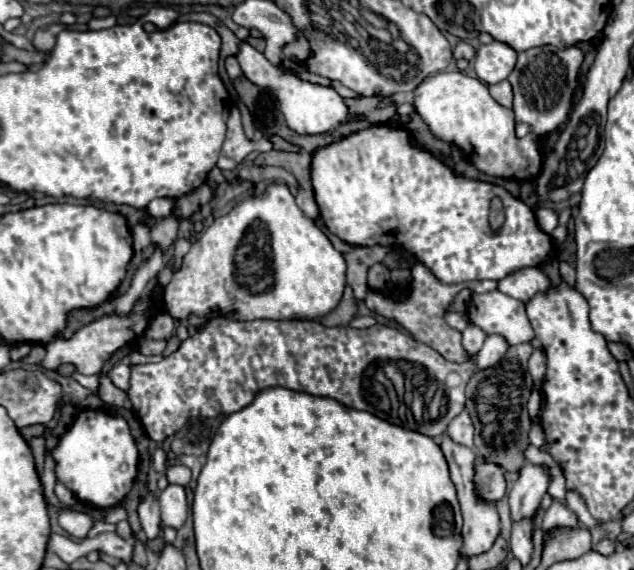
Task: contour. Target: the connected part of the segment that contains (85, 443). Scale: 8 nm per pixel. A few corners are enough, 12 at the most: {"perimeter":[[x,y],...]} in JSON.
{"perimeter":[[81,410],[51,450],[79,500],[115,508],[139,452],[123,416]]}

